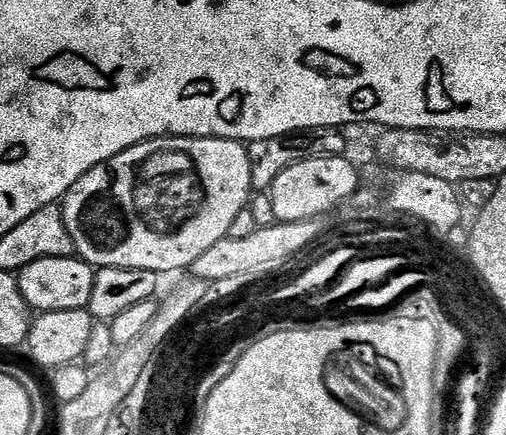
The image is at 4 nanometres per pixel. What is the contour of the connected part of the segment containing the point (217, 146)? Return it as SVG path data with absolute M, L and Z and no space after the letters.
M165 137L163 139L148 139L144 143L134 145L130 149L126 149L122 153L118 153L110 161L106 161L102 165L98 165L94 169L90 169L90 173L86 173L79 179L74 186L63 197L62 210L64 214L64 221L66 229L69 230L69 235L73 239L73 249L75 254L84 262L92 264L93 268L99 269L102 267L117 267L118 269L126 269L127 271L143 271L162 273L162 271L178 271L183 272L185 269L191 268L194 261L198 261L198 257L202 257L202 253L206 253L206 249L210 249L210 245L218 245L218 241L229 238L232 226L236 223L236 218L244 211L244 206L248 203L248 195L253 194L252 178L250 177L250 161L248 160L248 148L239 139L189 139L187 137Z

